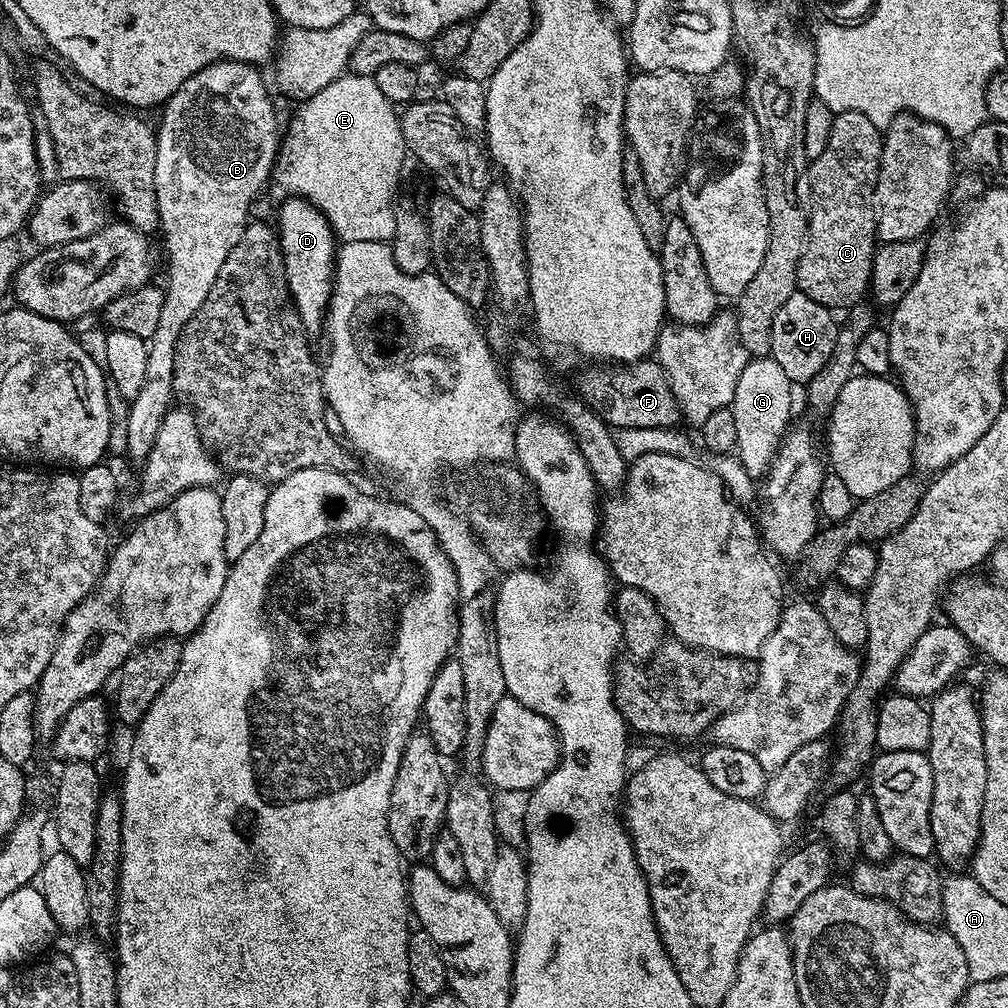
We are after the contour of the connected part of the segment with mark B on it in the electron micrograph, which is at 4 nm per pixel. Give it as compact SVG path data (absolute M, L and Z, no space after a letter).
M219 60L214 62L210 66L206 66L202 70L198 70L198 74L194 74L190 78L186 78L186 82L182 82L182 86L175 92L173 96L168 99L167 104L163 105L162 112L164 117L160 120L160 128L155 129L156 133L156 161L154 162L154 190L156 191L156 205L158 206L158 214L160 215L159 231L164 232L164 248L168 251L168 284L166 283L166 291L164 294L164 301L162 302L162 318L158 318L158 330L154 330L151 340L148 341L148 357L146 358L146 378L142 384L142 388L138 390L137 396L129 403L128 406L128 425L127 425L127 443L128 447L127 457L137 460L137 462L143 462L147 460L150 450L154 446L154 438L158 438L158 430L162 426L162 422L166 418L166 414L170 411L174 404L174 354L176 353L176 347L178 346L178 338L182 334L182 330L186 326L186 322L190 322L190 318L194 318L194 314L198 314L198 310L202 306L202 302L206 302L206 294L210 294L210 286L214 286L214 278L218 278L218 270L222 270L222 262L226 262L226 258L230 258L230 250L234 250L234 246L238 246L238 238L242 238L244 233L245 224L249 223L250 216L248 211L252 208L252 199L255 198L259 192L269 183L272 175L272 166L276 162L276 153L278 151L278 132L276 136L276 108L272 105L272 100L268 97L268 88L264 85L264 80L260 77L261 69L259 67L243 64L237 60Z

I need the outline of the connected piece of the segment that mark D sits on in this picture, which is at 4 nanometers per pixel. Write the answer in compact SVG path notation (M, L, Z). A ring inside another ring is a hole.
M289 198L283 201L279 208L278 239L280 252L284 256L288 291L296 301L296 309L305 332L315 334L326 324L328 303L332 297L332 282L336 274L338 241L332 233L328 219L309 200Z

